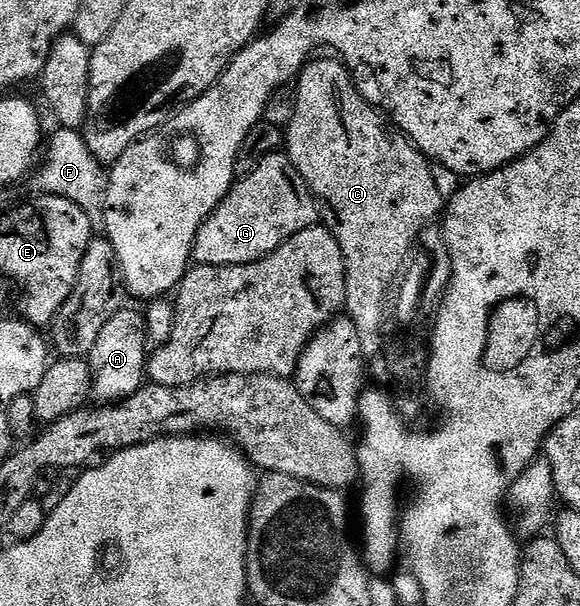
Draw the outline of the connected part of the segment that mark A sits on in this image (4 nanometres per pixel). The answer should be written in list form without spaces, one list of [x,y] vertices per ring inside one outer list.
[[[113,310],[108,320],[102,325],[102,329],[98,333],[96,343],[90,352],[90,391],[94,396],[97,395],[101,404],[115,403],[121,399],[127,398],[140,390],[142,383],[140,379],[146,371],[146,336],[142,326],[142,315],[136,311],[120,311]]]

